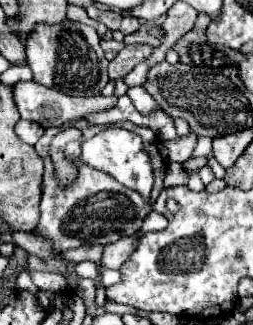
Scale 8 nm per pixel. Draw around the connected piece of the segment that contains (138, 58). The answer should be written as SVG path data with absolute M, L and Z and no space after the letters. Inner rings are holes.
M132 44L132 46L124 46L118 56L110 62L108 66L108 74L110 80L122 80L136 64L144 62L146 58L150 58L152 54L152 46L144 46L144 44Z

